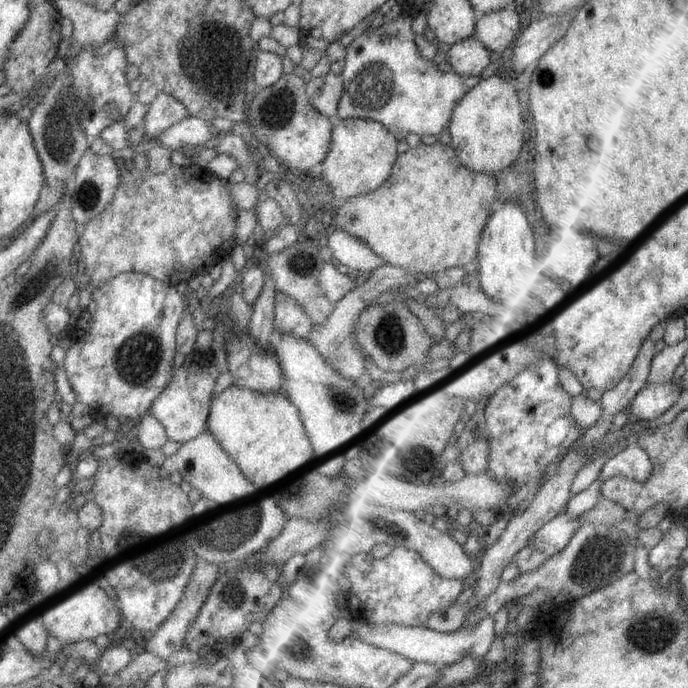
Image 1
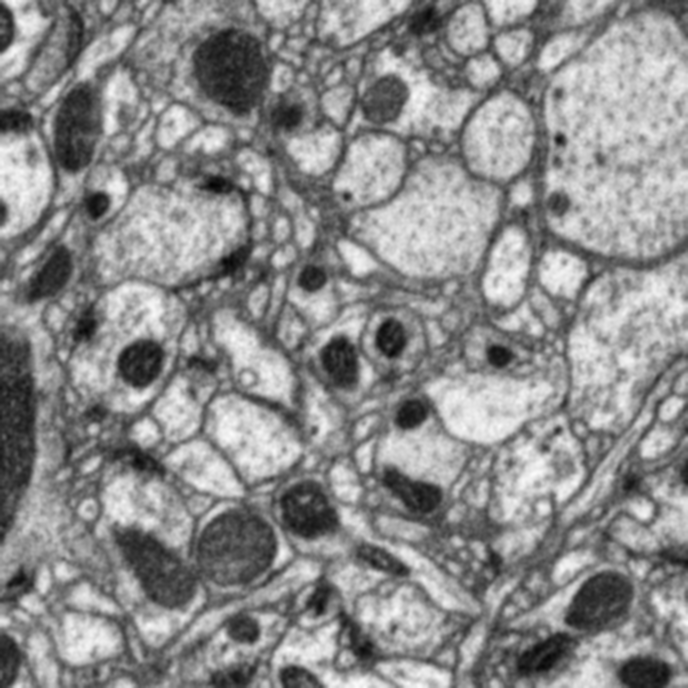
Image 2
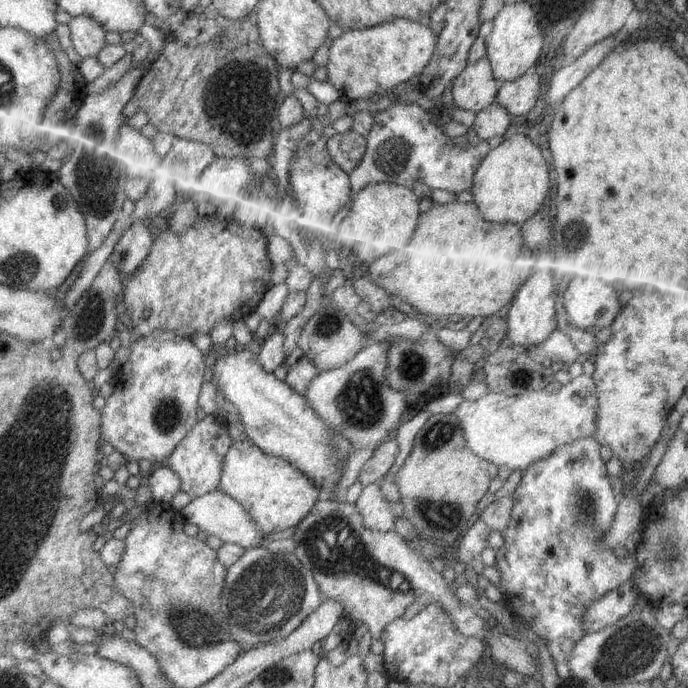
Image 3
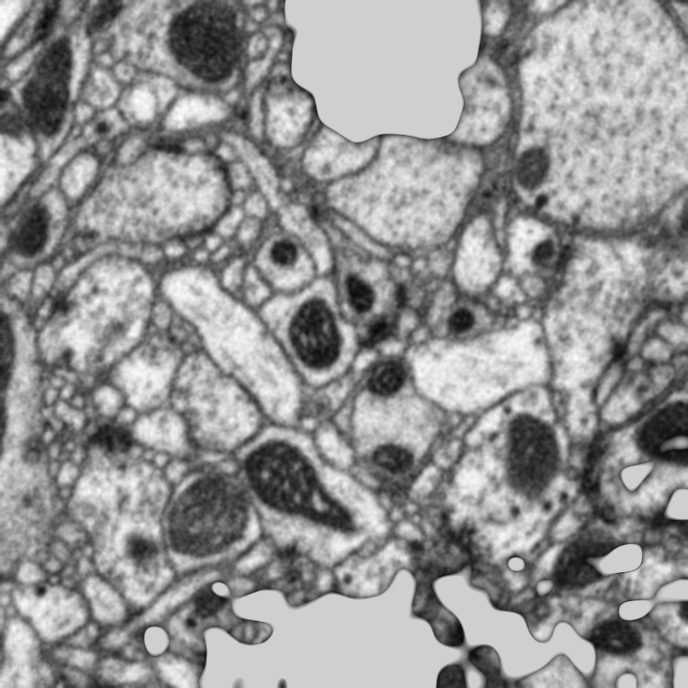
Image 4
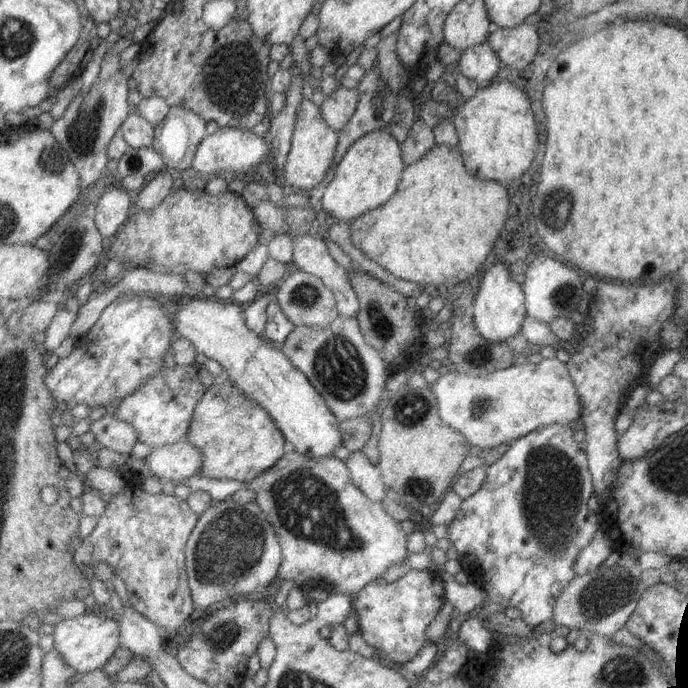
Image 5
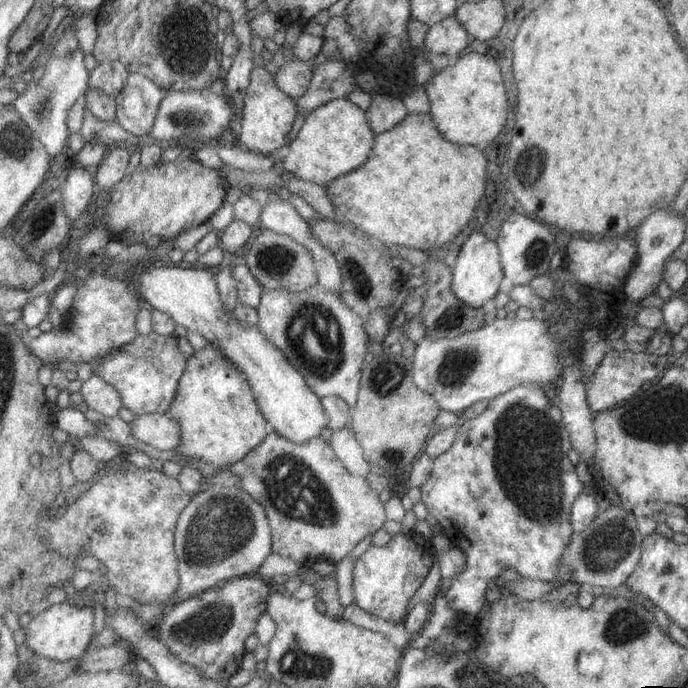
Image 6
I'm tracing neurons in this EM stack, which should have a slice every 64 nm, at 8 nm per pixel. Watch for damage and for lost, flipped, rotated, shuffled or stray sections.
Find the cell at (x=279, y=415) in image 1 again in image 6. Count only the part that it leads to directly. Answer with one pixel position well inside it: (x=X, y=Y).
(x=221, y=416)

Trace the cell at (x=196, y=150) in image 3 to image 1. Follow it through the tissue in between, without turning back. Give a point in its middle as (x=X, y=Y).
(x=168, y=111)

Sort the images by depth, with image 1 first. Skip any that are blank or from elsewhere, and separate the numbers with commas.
1, 2, 3, 4, 5, 6

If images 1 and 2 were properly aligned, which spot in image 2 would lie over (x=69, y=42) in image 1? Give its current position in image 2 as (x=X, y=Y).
(x=84, y=50)

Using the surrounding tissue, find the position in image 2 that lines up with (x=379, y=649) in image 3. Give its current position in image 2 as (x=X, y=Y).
(x=352, y=621)

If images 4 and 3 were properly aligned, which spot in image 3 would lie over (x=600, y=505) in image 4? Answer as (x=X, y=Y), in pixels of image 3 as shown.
(x=648, y=590)

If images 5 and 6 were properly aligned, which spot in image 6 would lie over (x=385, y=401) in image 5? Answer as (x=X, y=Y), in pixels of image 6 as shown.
(x=361, y=372)

